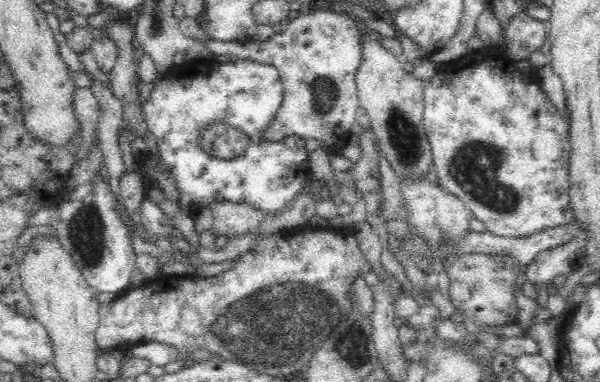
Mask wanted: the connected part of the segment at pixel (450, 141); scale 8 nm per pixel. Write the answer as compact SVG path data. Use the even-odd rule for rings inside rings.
M483 47L468 57L435 67L434 77L424 82L421 123L429 140L438 184L465 202L472 217L482 221L489 233L522 238L574 219L569 194L570 125L541 87L517 73L513 63L503 50Z

